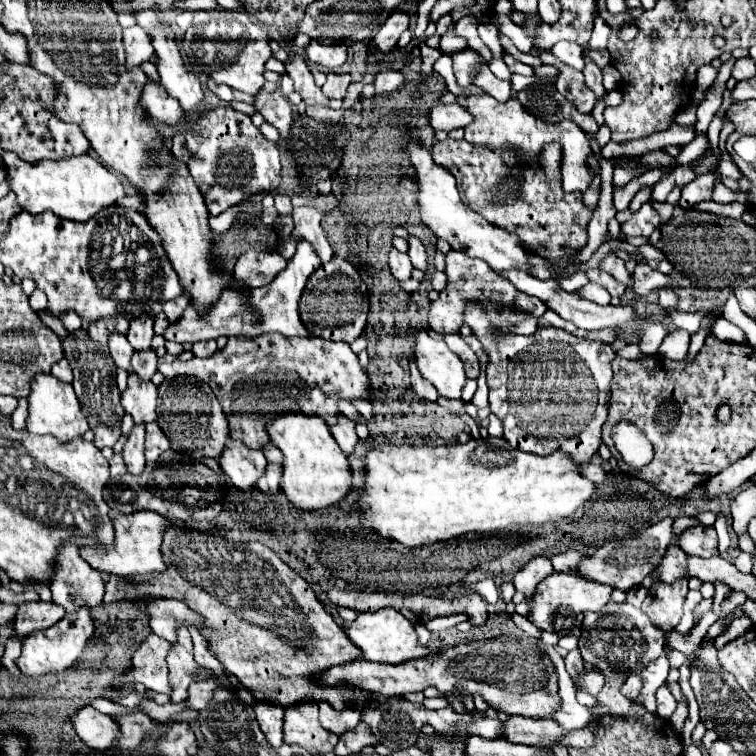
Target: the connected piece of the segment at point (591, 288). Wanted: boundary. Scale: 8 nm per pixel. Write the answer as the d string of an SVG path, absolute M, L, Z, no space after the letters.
M589 282L582 287L578 295L586 300L595 302L601 305L608 305L611 301L611 295L602 286Z

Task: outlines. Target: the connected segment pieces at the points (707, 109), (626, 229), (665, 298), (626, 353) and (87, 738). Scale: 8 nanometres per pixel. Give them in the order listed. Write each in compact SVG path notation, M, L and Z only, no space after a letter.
M729 58L729 60L719 68L719 74L717 74L715 82L707 88L705 98L699 102L699 108L697 108L697 124L695 124L697 134L699 134L699 132L707 132L707 126L709 126L711 118L713 118L715 112L719 110L719 106L721 106L721 102L723 102L723 90L725 90L725 84L727 84L729 76L731 76L733 64L735 64L735 60Z
M645 202L625 224L621 224L621 232L625 236L649 236L661 224L661 216Z
M661 288L659 290L659 306L663 310L667 308L677 308L677 294L671 288Z
M630 343L627 344L623 349L621 349L617 355L622 358L626 358L629 360L641 359L645 355L640 351L638 343Z
M83 706L73 714L75 732L93 750L109 750L121 738L121 726L109 714L97 712L93 706Z

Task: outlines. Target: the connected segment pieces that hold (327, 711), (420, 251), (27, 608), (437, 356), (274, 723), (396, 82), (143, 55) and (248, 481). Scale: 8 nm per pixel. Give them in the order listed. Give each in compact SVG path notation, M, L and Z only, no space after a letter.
M319 702L319 720L323 728L341 736L341 732L355 728L361 720L361 712L357 708L345 708L345 710L333 710L329 704Z
M409 236L409 252L407 254L409 254L409 258L411 258L411 262L413 262L413 266L417 270L425 270L427 268L427 254L425 254L425 248L423 248L419 238Z
M37 602L37 604L21 604L17 618L15 618L15 638L19 642L25 640L25 636L51 628L65 616L65 610L57 604L47 604L47 602Z
M427 332L415 334L415 360L423 378L429 380L441 396L461 398L467 380L465 364L443 340L433 340Z
M259 702L255 706L255 716L257 716L257 722L259 722L267 742L273 744L275 748L279 748L283 744L283 740L281 740L281 724L283 724L285 710L281 706L271 706L271 704Z
M395 70L379 72L379 74L375 76L375 80L373 80L373 84L375 84L375 94L377 94L377 96L383 96L383 94L387 94L387 92L393 92L393 90L397 90L403 82L405 82L405 78L403 78L401 72L395 72Z
M131 26L123 30L123 44L127 52L127 70L137 68L143 62L149 62L151 56L155 54L149 34L139 26Z
M229 440L223 456L219 460L223 472L229 476L231 484L241 492L249 492L255 488L257 480L267 470L267 460L261 450L251 450L237 440Z

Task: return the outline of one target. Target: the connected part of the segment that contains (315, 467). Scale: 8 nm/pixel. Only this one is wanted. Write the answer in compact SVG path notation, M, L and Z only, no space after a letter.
M285 412L267 426L267 432L271 436L271 442L285 456L281 490L295 508L301 508L305 512L329 508L349 494L353 474L347 456L337 446L323 418L305 416L301 412Z

